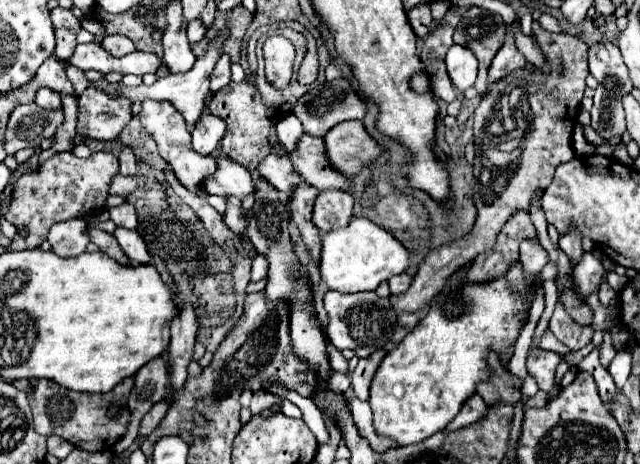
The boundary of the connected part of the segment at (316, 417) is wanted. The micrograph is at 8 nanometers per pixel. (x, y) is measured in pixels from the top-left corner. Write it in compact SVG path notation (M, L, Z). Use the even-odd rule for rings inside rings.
M265 384L263 388L269 390L269 392L273 392L273 394L277 394L277 396L285 396L285 398L291 400L293 404L297 404L297 406L301 408L301 412L303 412L303 420L307 422L309 430L315 434L317 442L319 442L319 444L327 442L327 426L323 424L323 414L317 410L317 406L313 404L311 398L303 398L303 396L299 396L297 392L285 390L283 386L277 386L277 384Z

